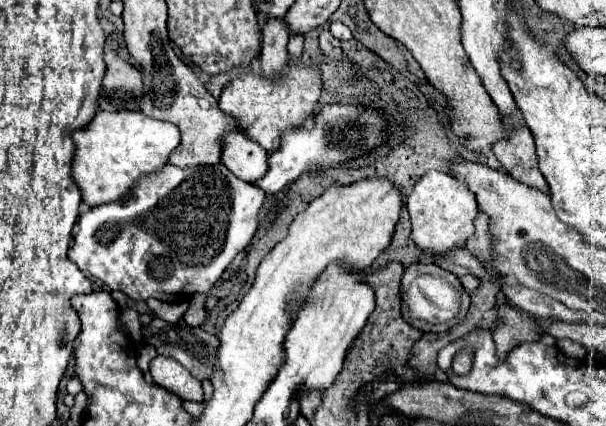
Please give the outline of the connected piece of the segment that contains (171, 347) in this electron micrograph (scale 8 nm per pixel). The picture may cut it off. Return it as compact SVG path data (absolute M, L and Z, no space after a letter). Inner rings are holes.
M152 319L148 327L142 327L142 339L148 345L154 345L160 355L176 359L180 365L184 365L196 379L210 379L212 367L214 367L214 355L218 349L218 337L212 333L206 333L204 329L192 329L184 321L180 323L166 323L162 319Z

